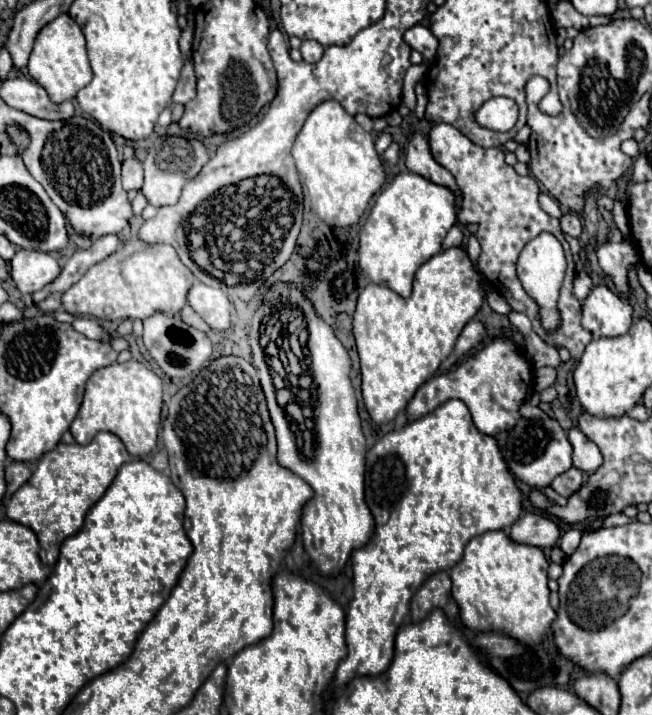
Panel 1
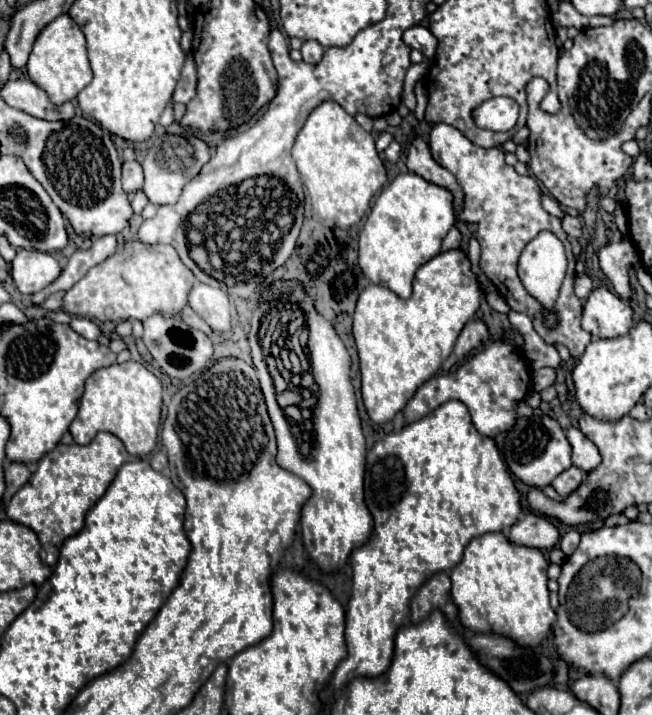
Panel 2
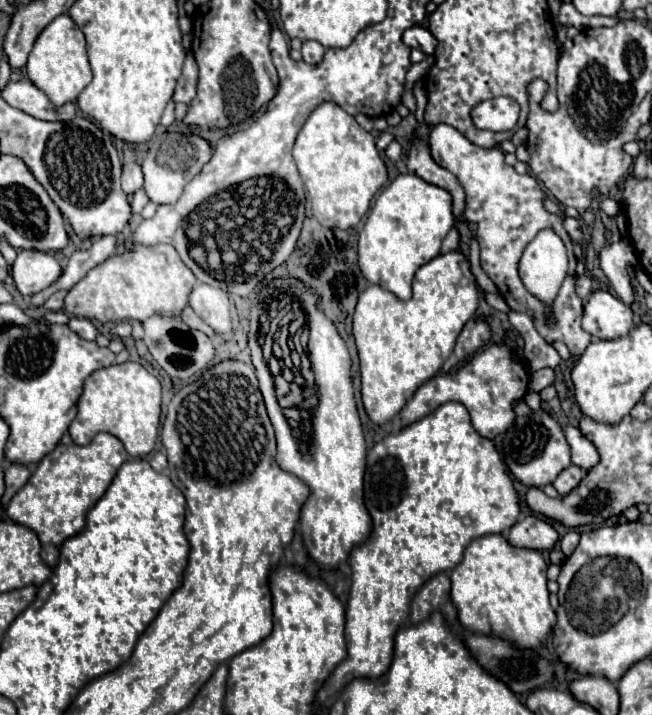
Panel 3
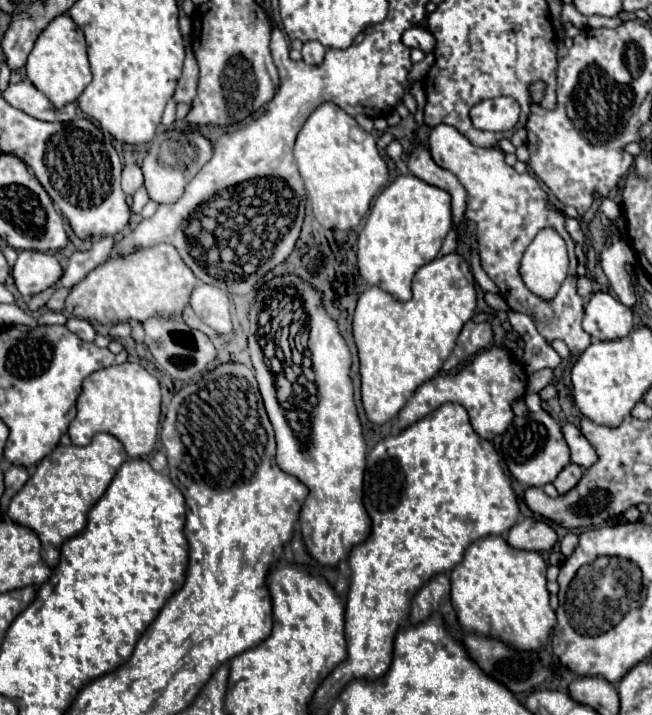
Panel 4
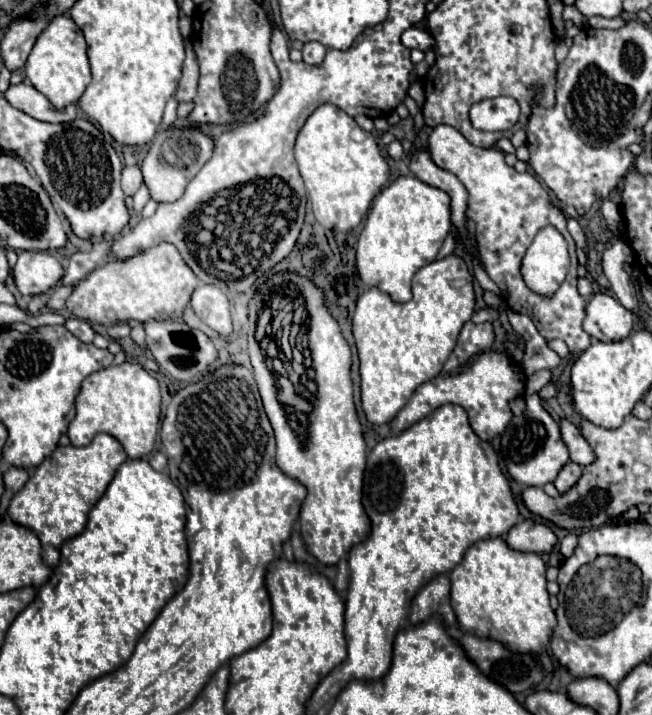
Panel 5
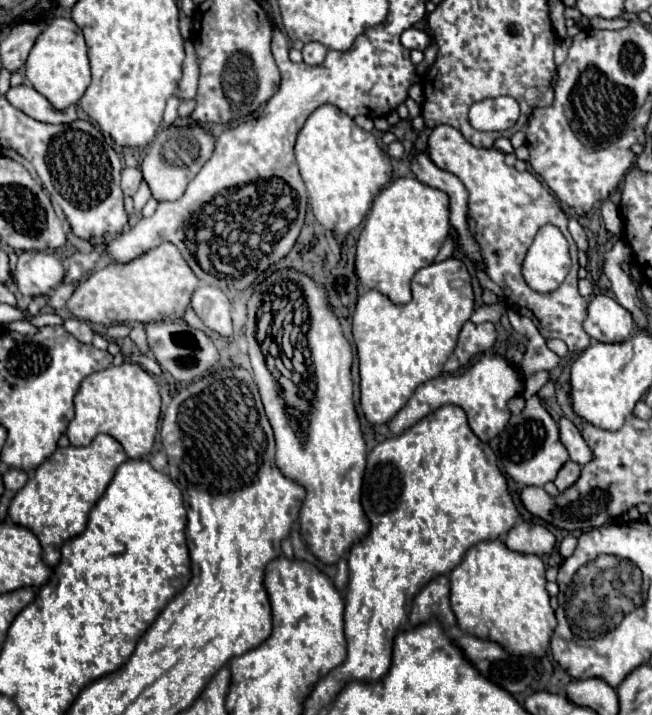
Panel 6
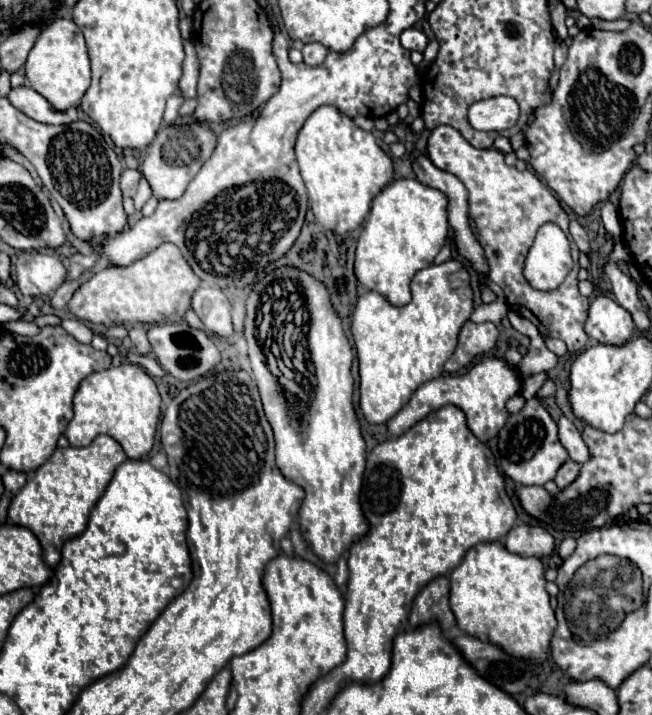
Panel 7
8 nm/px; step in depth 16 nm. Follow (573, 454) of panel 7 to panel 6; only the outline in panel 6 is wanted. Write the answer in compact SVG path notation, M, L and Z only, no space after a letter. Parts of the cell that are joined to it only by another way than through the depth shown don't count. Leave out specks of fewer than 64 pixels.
M564 416L560 418L558 426L560 426L560 440L566 446L570 458L574 462L578 462L578 464L586 464L592 458L592 452L590 452L588 444L584 442L580 430L568 418L564 418Z

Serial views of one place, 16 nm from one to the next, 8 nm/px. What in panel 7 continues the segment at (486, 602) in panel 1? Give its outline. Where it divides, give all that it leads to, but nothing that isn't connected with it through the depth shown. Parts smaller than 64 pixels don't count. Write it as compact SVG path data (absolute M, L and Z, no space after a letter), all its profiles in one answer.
M500 542L478 544L466 552L462 564L450 574L450 610L456 616L458 628L470 636L496 644L508 656L542 664L548 656L550 640L556 628L554 610L548 604L548 592L544 586L544 566L538 558L522 558L512 554Z

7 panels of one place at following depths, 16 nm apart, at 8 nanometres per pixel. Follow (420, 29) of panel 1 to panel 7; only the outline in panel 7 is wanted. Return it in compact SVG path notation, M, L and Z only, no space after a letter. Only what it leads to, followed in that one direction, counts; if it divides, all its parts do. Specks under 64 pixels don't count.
M406 28L400 36L400 42L406 50L418 50L418 52L424 52L426 50L426 44L428 44L428 38L422 30L418 28Z

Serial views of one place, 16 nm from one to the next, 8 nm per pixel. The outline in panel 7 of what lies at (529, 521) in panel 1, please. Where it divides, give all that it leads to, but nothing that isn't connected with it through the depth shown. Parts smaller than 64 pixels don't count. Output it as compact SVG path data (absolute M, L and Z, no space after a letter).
M520 524L508 532L508 536L504 538L504 548L518 556L544 558L552 554L554 538L542 528Z

